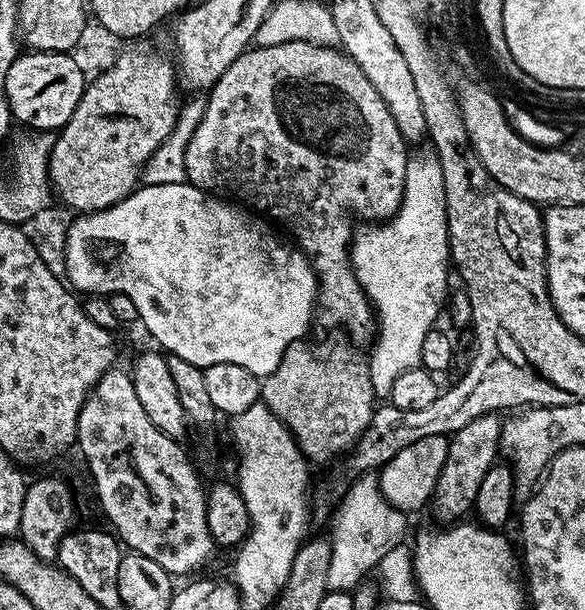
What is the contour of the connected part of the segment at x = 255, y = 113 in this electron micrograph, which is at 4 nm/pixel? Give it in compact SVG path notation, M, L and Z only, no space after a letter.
M288 41L271 47L255 46L240 57L236 57L236 61L232 61L232 65L228 65L228 69L224 69L224 73L210 88L204 102L206 108L202 114L202 120L200 125L196 125L196 129L188 141L188 149L184 153L186 182L191 183L193 187L198 187L201 191L208 191L212 195L233 197L239 204L253 209L259 216L265 217L275 224L283 223L294 234L295 241L293 240L293 242L307 256L312 257L314 274L318 276L317 322L319 324L327 323L330 327L343 327L347 331L343 332L350 336L355 344L363 345L362 343L366 342L369 344L376 331L376 312L364 288L361 287L360 281L354 275L354 267L351 263L352 224L350 225L350 218L353 215L360 219L358 221L385 221L393 218L401 209L408 160L407 140L402 137L400 129L397 128L396 121L386 108L380 93L372 87L372 82L368 81L368 78L361 72L356 61L342 49L321 47L315 43L305 43L304 41Z

